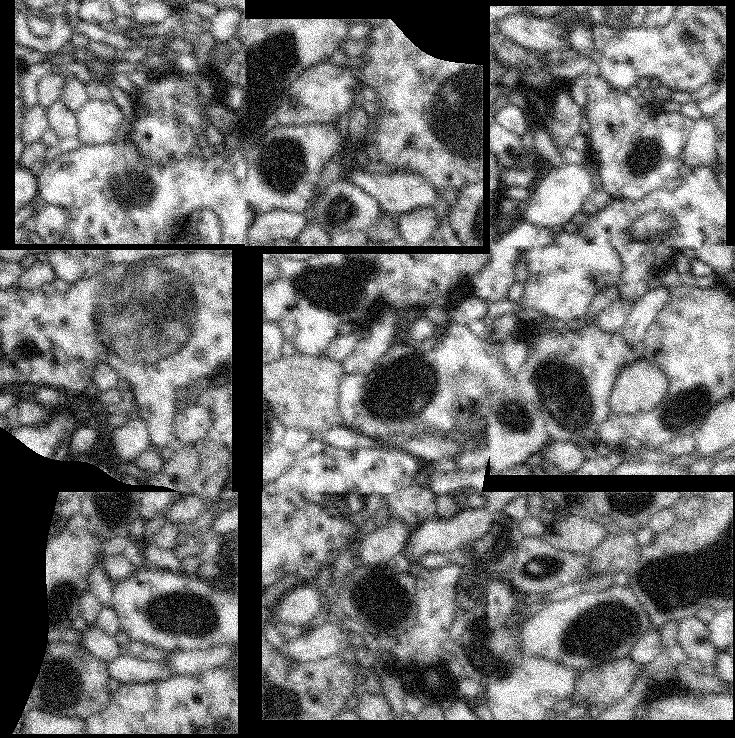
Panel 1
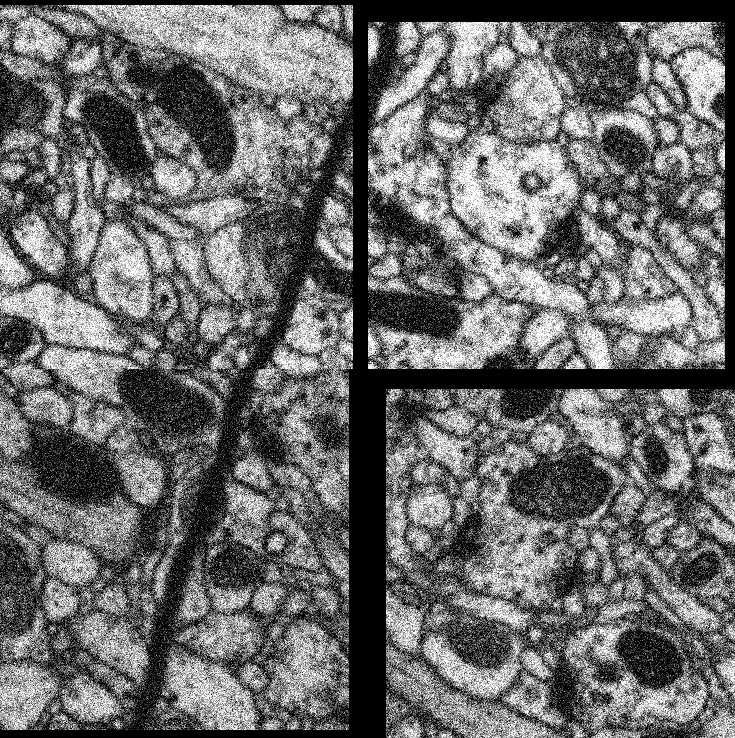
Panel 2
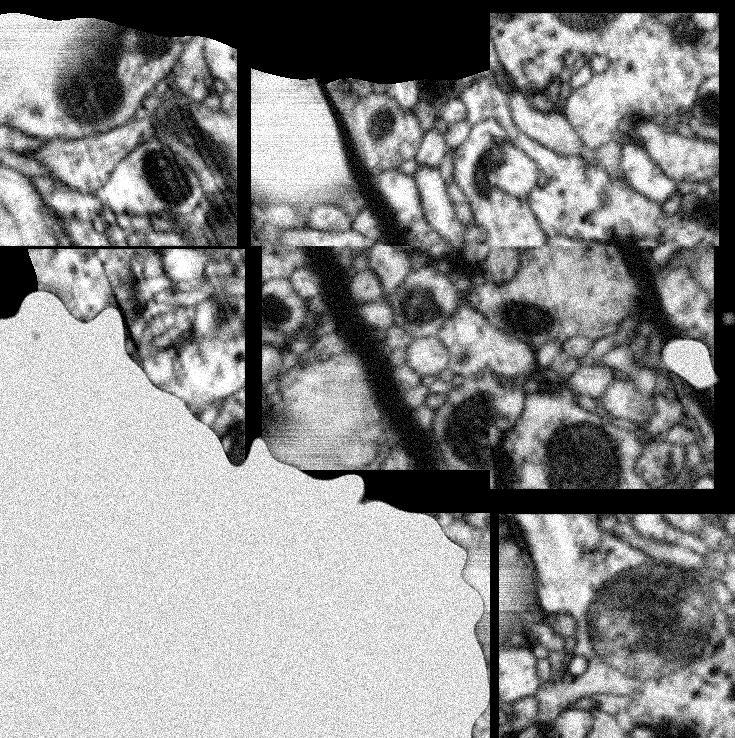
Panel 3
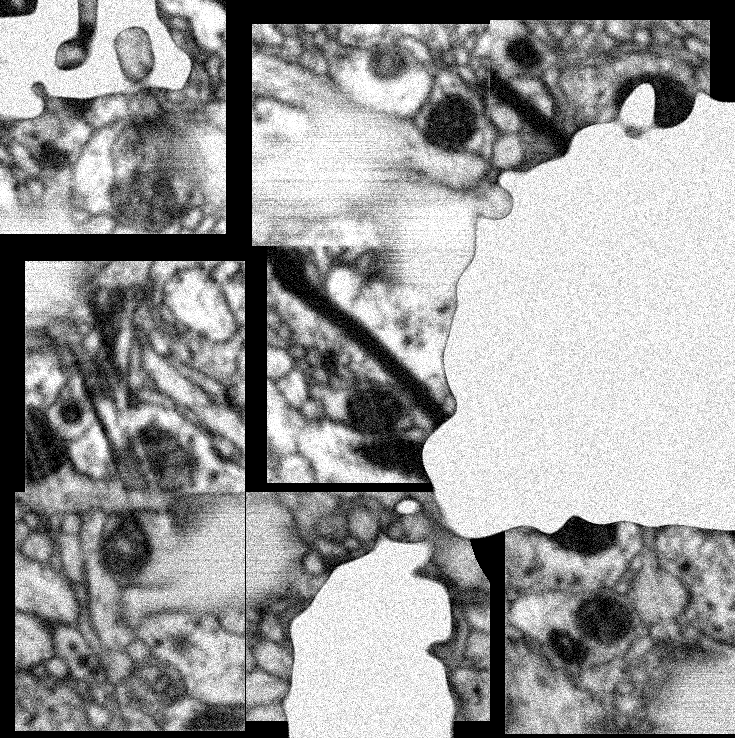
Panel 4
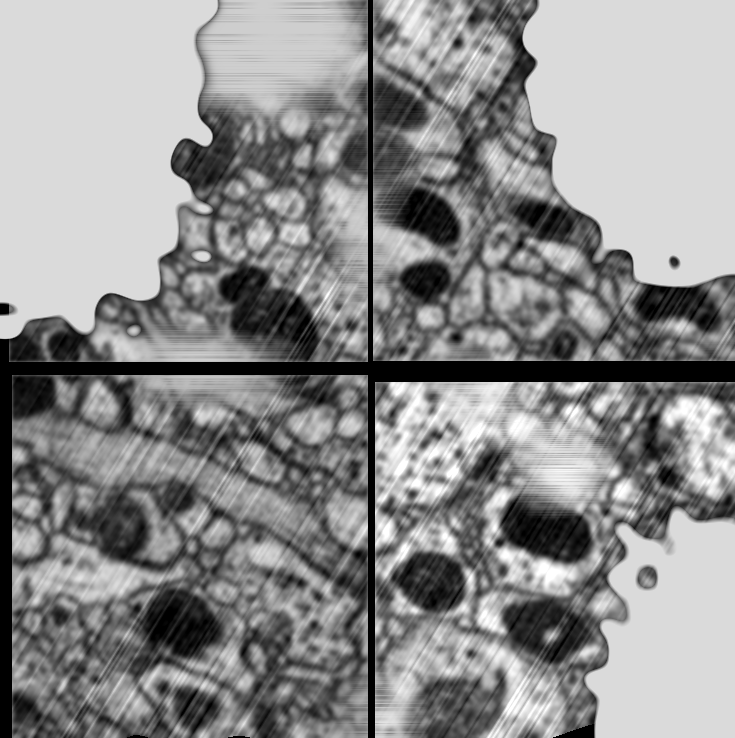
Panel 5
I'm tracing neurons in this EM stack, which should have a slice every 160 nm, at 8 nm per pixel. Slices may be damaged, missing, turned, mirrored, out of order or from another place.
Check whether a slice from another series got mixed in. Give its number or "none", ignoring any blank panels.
none

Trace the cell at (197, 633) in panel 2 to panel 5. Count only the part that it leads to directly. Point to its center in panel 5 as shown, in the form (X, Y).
(77, 570)

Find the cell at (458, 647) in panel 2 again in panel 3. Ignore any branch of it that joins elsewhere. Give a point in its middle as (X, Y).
(686, 160)

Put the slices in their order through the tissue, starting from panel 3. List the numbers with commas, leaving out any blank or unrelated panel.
3, 1, 5, 4, 2

